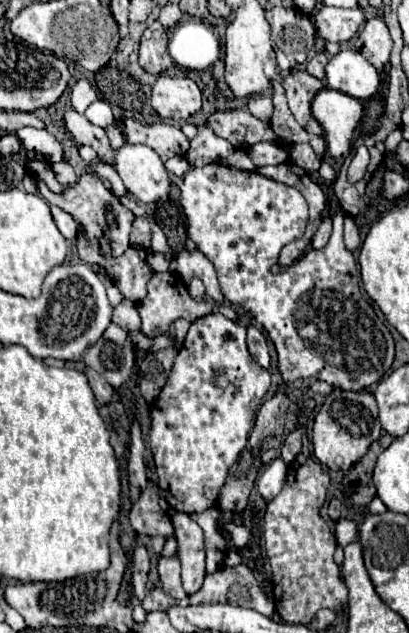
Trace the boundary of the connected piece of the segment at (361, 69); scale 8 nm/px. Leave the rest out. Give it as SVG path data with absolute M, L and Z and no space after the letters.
M340 51L326 65L326 81L330 89L364 101L378 91L380 75L358 51Z

